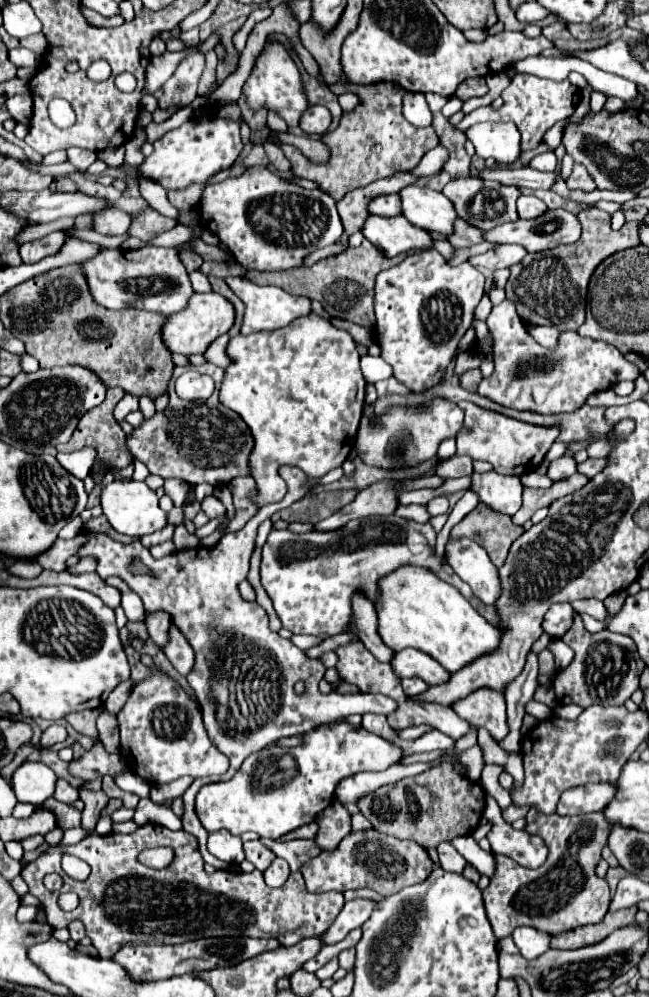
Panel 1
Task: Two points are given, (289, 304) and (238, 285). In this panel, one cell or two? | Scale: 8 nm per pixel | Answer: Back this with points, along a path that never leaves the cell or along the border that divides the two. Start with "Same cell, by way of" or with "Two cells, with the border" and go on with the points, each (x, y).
Same cell, by way of (263, 297)

